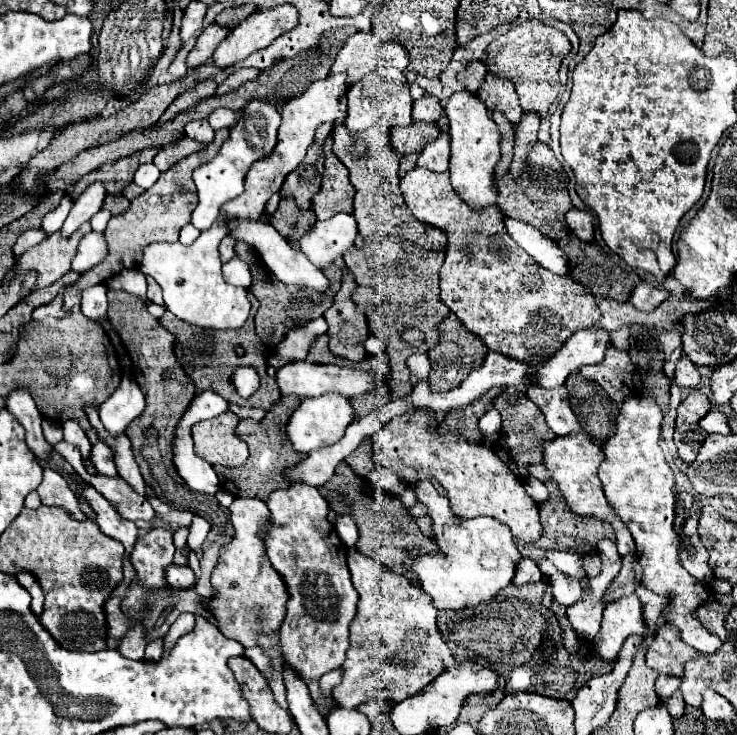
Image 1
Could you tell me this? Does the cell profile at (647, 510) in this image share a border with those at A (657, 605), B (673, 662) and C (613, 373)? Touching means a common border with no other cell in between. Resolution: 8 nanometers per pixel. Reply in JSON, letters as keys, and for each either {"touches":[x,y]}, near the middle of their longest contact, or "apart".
{"A":{"touches":[657,594]},"B":{"touches":[681,637]},"C":{"touches":[627,397]}}

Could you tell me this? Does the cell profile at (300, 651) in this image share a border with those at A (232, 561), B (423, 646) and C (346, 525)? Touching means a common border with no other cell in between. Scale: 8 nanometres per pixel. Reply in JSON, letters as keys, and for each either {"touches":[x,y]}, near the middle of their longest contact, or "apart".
{"A":{"touches":[272,565]},"B":{"touches":[356,606]},"C":{"touches":[340,537]}}

